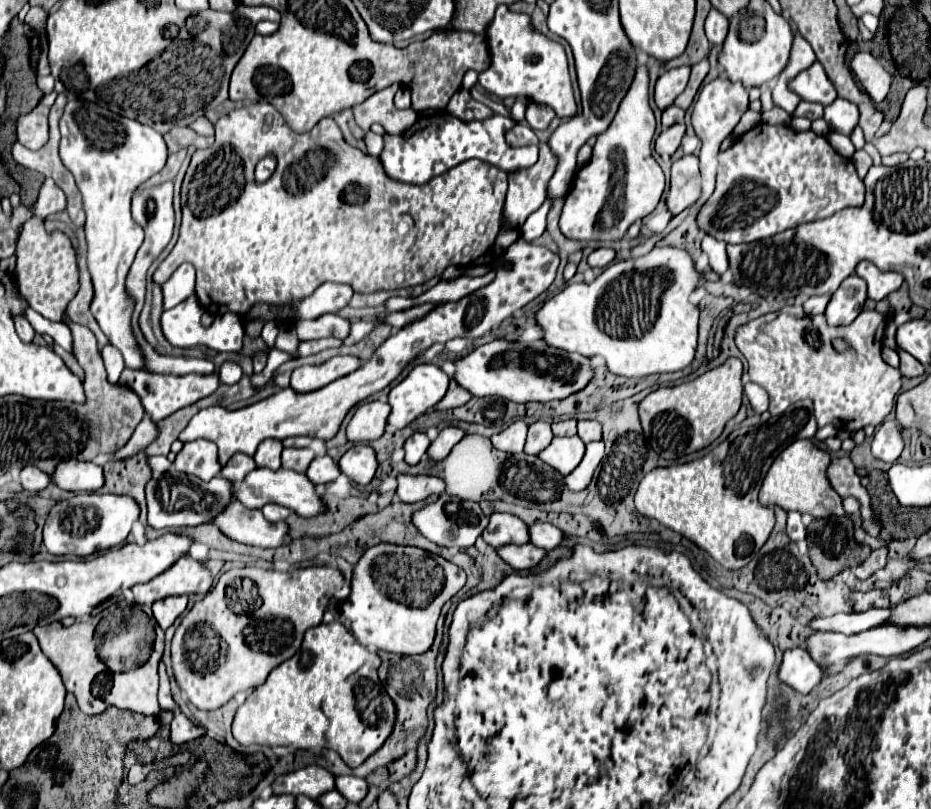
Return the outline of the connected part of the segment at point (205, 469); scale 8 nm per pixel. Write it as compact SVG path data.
M210 440L186 442L174 460L174 468L184 474L198 476L200 480L212 480L220 474L222 466L218 460L218 448Z

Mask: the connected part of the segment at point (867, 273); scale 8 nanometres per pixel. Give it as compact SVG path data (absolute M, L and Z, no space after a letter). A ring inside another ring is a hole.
M862 260L856 266L856 274L862 280L866 280L868 298L872 298L872 300L886 298L890 292L898 290L902 286L902 282L904 282L902 274L898 274L898 272L882 272L870 260Z

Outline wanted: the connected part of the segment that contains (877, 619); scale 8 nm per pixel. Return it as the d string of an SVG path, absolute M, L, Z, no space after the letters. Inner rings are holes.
M872 608L866 612L854 612L854 614L836 614L830 618L816 618L808 622L810 628L814 630L834 630L834 632L844 632L844 634L854 634L862 632L874 626L884 624L892 616L892 608Z

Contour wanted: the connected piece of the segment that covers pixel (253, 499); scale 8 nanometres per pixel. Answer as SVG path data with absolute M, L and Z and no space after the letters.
M254 468L252 472L248 472L248 476L238 482L232 484L232 496L236 500L240 500L244 506L248 506L250 510L266 506L266 504L280 504L300 516L316 516L318 512L324 510L322 500L318 498L314 484L306 478L306 474L296 474L294 470L268 470L268 468Z

